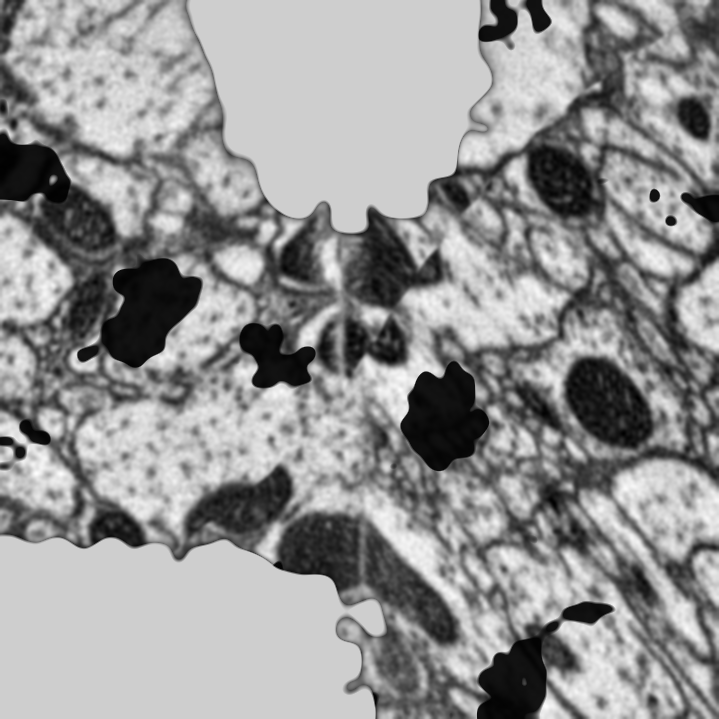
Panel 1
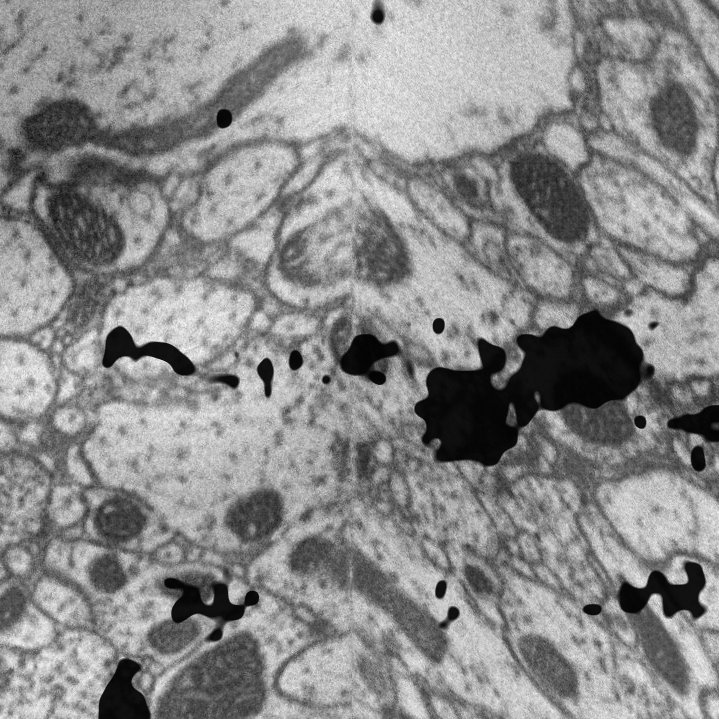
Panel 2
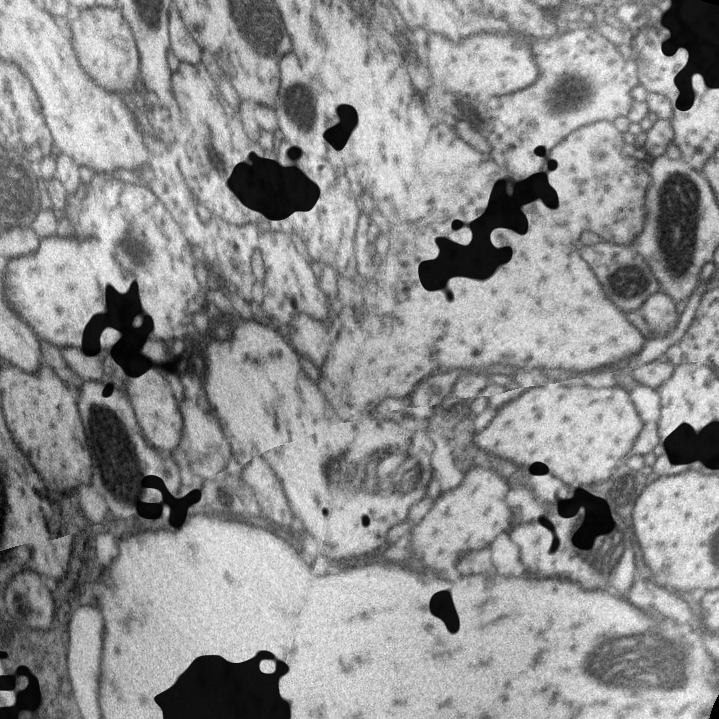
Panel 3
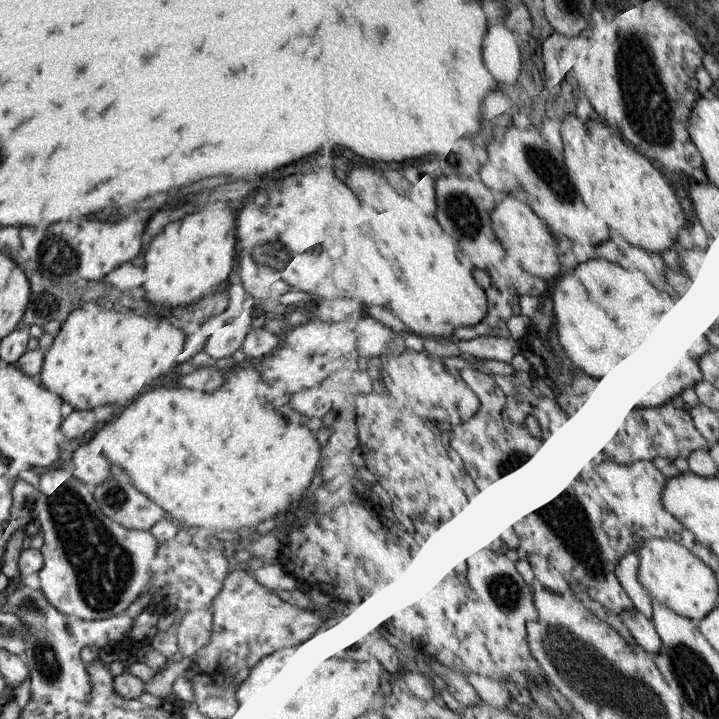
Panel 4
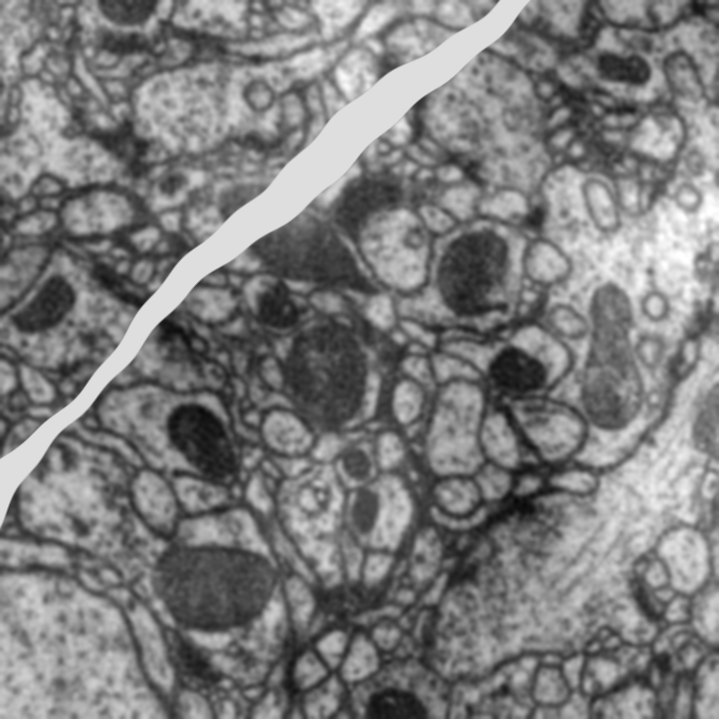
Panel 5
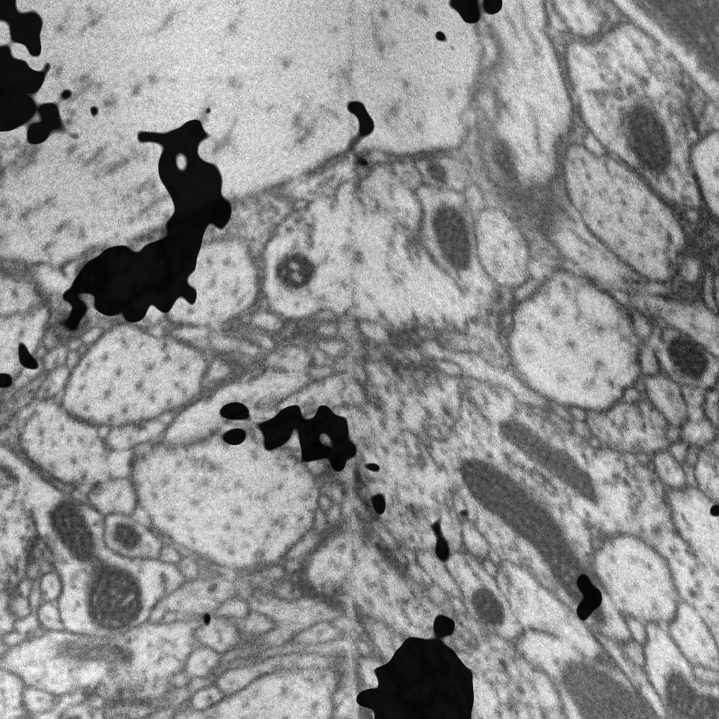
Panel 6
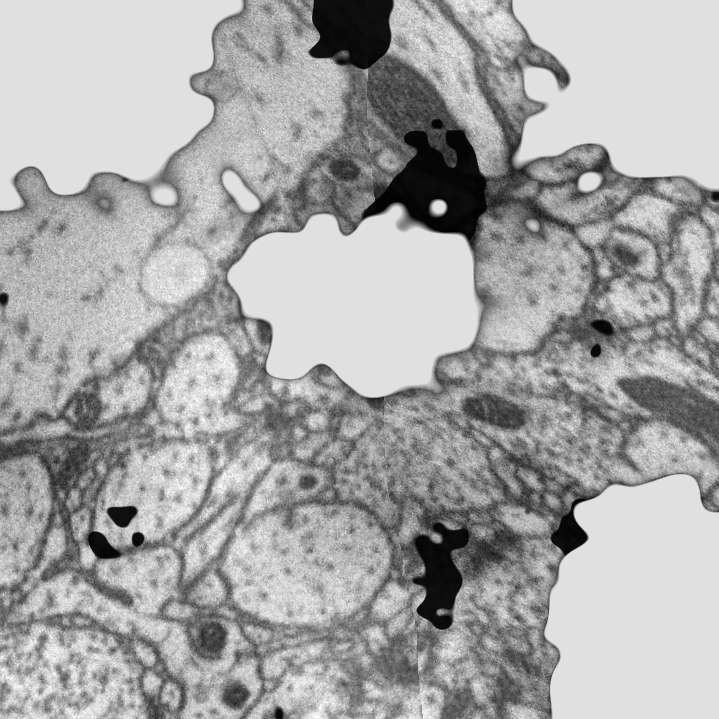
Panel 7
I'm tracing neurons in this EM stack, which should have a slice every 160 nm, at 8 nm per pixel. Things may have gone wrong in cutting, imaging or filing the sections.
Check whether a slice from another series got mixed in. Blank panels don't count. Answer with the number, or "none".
5

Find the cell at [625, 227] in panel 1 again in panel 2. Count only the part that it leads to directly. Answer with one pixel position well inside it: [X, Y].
[655, 273]

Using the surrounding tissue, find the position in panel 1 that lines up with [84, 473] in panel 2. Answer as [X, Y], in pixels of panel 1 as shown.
[73, 484]

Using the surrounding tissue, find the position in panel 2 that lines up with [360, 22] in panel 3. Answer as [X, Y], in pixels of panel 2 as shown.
[448, 688]

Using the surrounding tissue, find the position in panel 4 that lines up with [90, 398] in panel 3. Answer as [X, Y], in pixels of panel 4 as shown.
[595, 226]

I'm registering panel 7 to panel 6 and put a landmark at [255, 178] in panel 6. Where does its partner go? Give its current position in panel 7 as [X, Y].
[198, 244]

